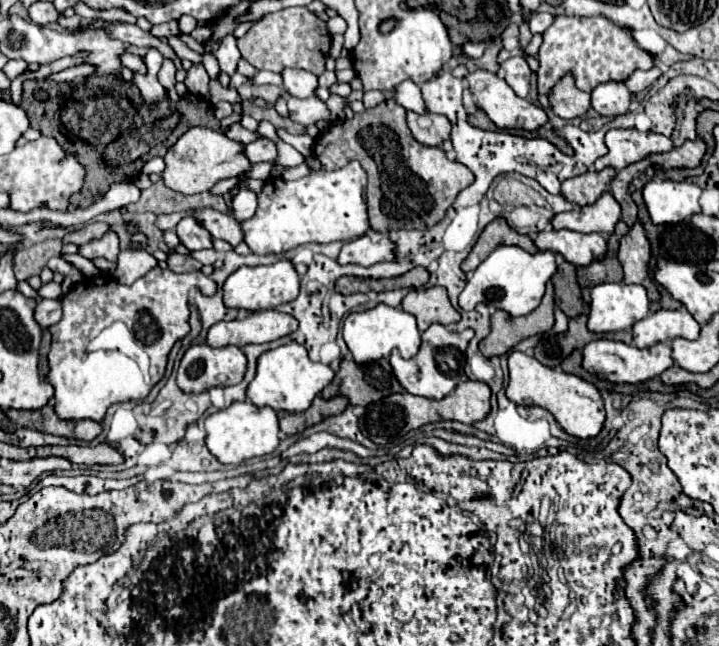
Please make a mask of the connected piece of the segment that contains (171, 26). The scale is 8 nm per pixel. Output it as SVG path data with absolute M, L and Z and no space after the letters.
M165 22L165 24L153 26L151 34L153 34L153 36L171 36L171 34L179 36L181 32L179 32L179 24L177 24L177 22Z

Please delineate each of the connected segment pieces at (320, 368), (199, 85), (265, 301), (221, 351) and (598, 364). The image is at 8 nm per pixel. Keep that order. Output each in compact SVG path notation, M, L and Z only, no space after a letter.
M285 344L275 350L269 350L259 356L257 360L257 374L253 382L247 388L247 398L255 406L269 406L273 410L285 410L285 412L305 412L313 398L321 394L321 390L333 380L333 370L321 362L311 362L307 356L307 350L297 344Z
M202 64L192 65L184 80L189 93L205 96L208 92L210 77Z
M279 260L271 266L255 266L255 268L241 266L225 280L225 286L223 286L225 306L235 310L247 310L247 312L277 308L285 302L293 302L297 294L299 294L299 276L289 260Z
M207 344L191 346L181 358L181 364L177 370L177 386L185 394L207 392L209 388L215 388L215 386L233 386L241 382L241 378L245 376L245 366L247 366L247 358L237 346L223 346L223 348L211 348Z
M601 338L601 340L589 342L583 348L583 368L587 372L595 372L599 378L603 378L611 384L641 384L641 382L661 376L671 366L673 366L671 342L661 342L661 344L655 344L653 348L639 350L639 348L627 346L623 342Z

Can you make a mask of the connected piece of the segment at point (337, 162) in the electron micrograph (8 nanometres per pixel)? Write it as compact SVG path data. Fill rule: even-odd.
M391 92L381 104L355 114L343 124L331 124L315 140L315 156L325 170L339 170L353 158L357 158L367 174L367 208L369 224L375 232L391 230L427 230L443 220L445 212L455 202L457 194L473 184L473 172L447 158L441 148L429 148L419 144L407 126L405 108L395 102L395 92ZM361 146L367 158L361 158Z

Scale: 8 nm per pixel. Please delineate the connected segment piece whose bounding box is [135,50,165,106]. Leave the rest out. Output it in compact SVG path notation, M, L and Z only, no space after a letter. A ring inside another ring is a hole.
M153 50L151 54L153 54L153 60L149 62L149 58L147 58L147 66L149 66L147 76L135 74L135 84L137 84L137 88L141 92L141 98L147 106L153 106L153 104L159 104L159 102L165 100L165 88L157 80L157 72L161 70L163 56L157 50Z

